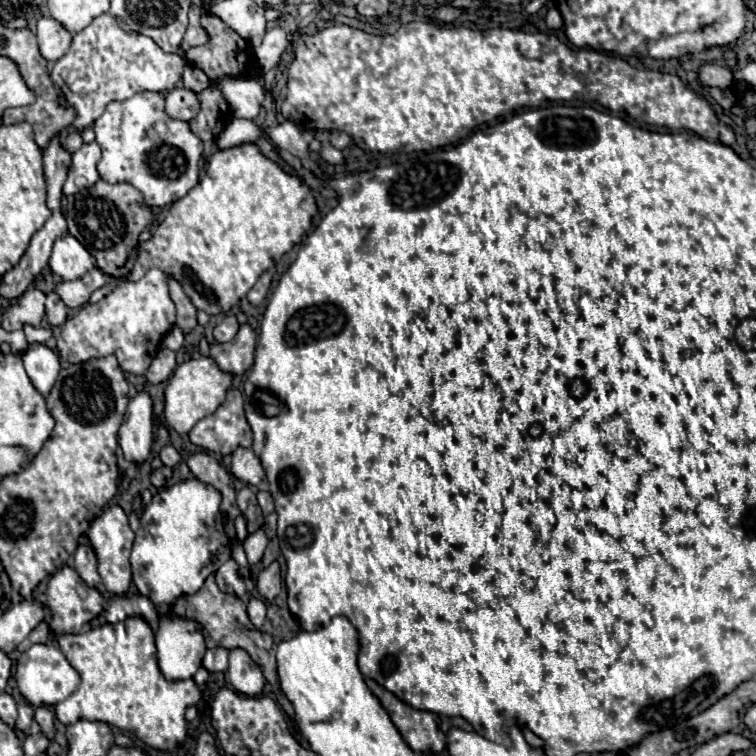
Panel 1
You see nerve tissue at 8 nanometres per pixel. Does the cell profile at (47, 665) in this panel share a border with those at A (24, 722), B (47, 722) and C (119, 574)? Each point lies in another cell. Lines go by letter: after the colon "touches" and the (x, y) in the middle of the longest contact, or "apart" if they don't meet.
A: touches (30, 703)
B: touches (44, 705)
C: apart

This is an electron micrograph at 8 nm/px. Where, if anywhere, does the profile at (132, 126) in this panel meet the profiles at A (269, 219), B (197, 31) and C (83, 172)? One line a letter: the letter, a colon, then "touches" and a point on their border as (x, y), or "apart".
A: touches (188, 191)
B: apart
C: touches (99, 158)

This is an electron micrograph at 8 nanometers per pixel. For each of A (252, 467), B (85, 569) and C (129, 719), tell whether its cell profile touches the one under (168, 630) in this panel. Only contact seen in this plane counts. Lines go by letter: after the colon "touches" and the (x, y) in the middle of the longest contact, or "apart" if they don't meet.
A: apart
B: apart
C: touches (159, 667)

